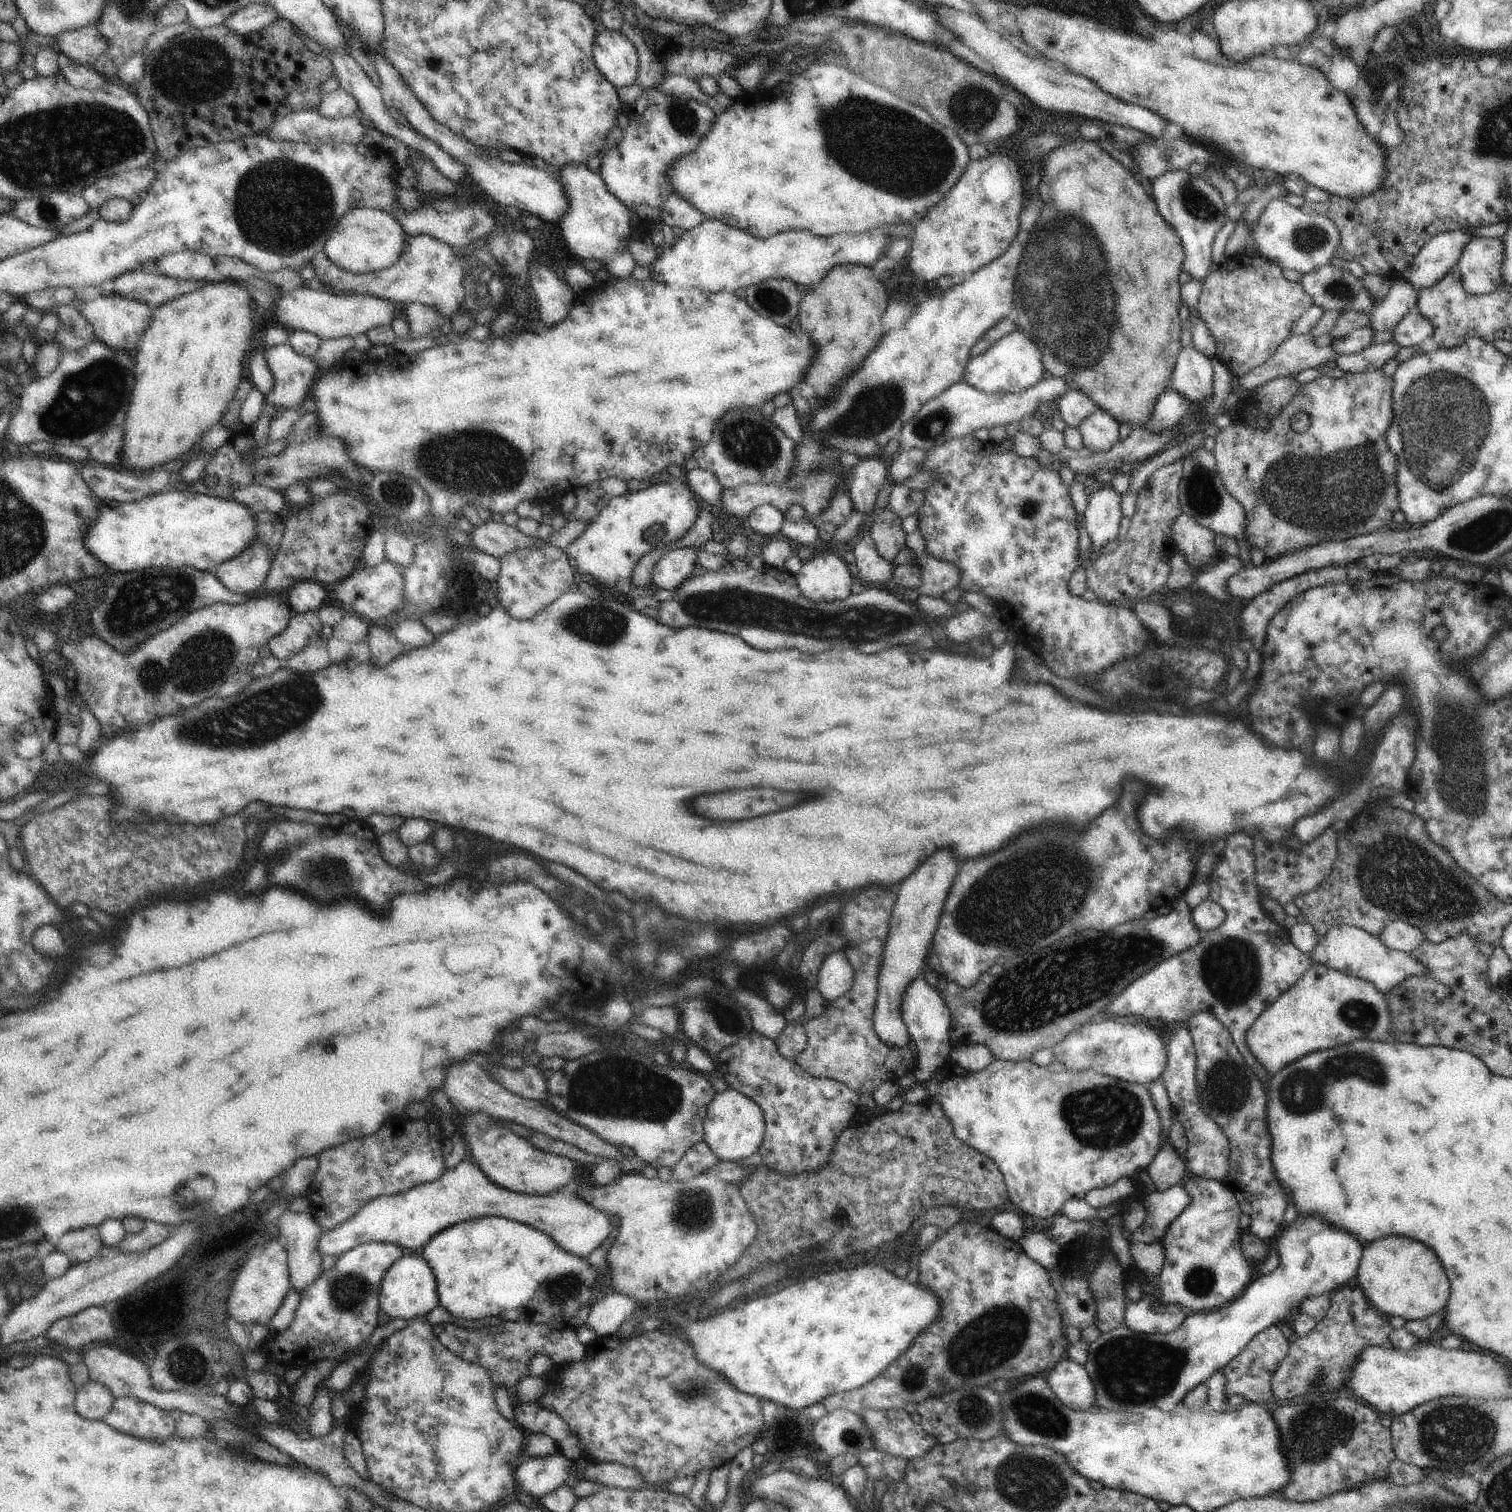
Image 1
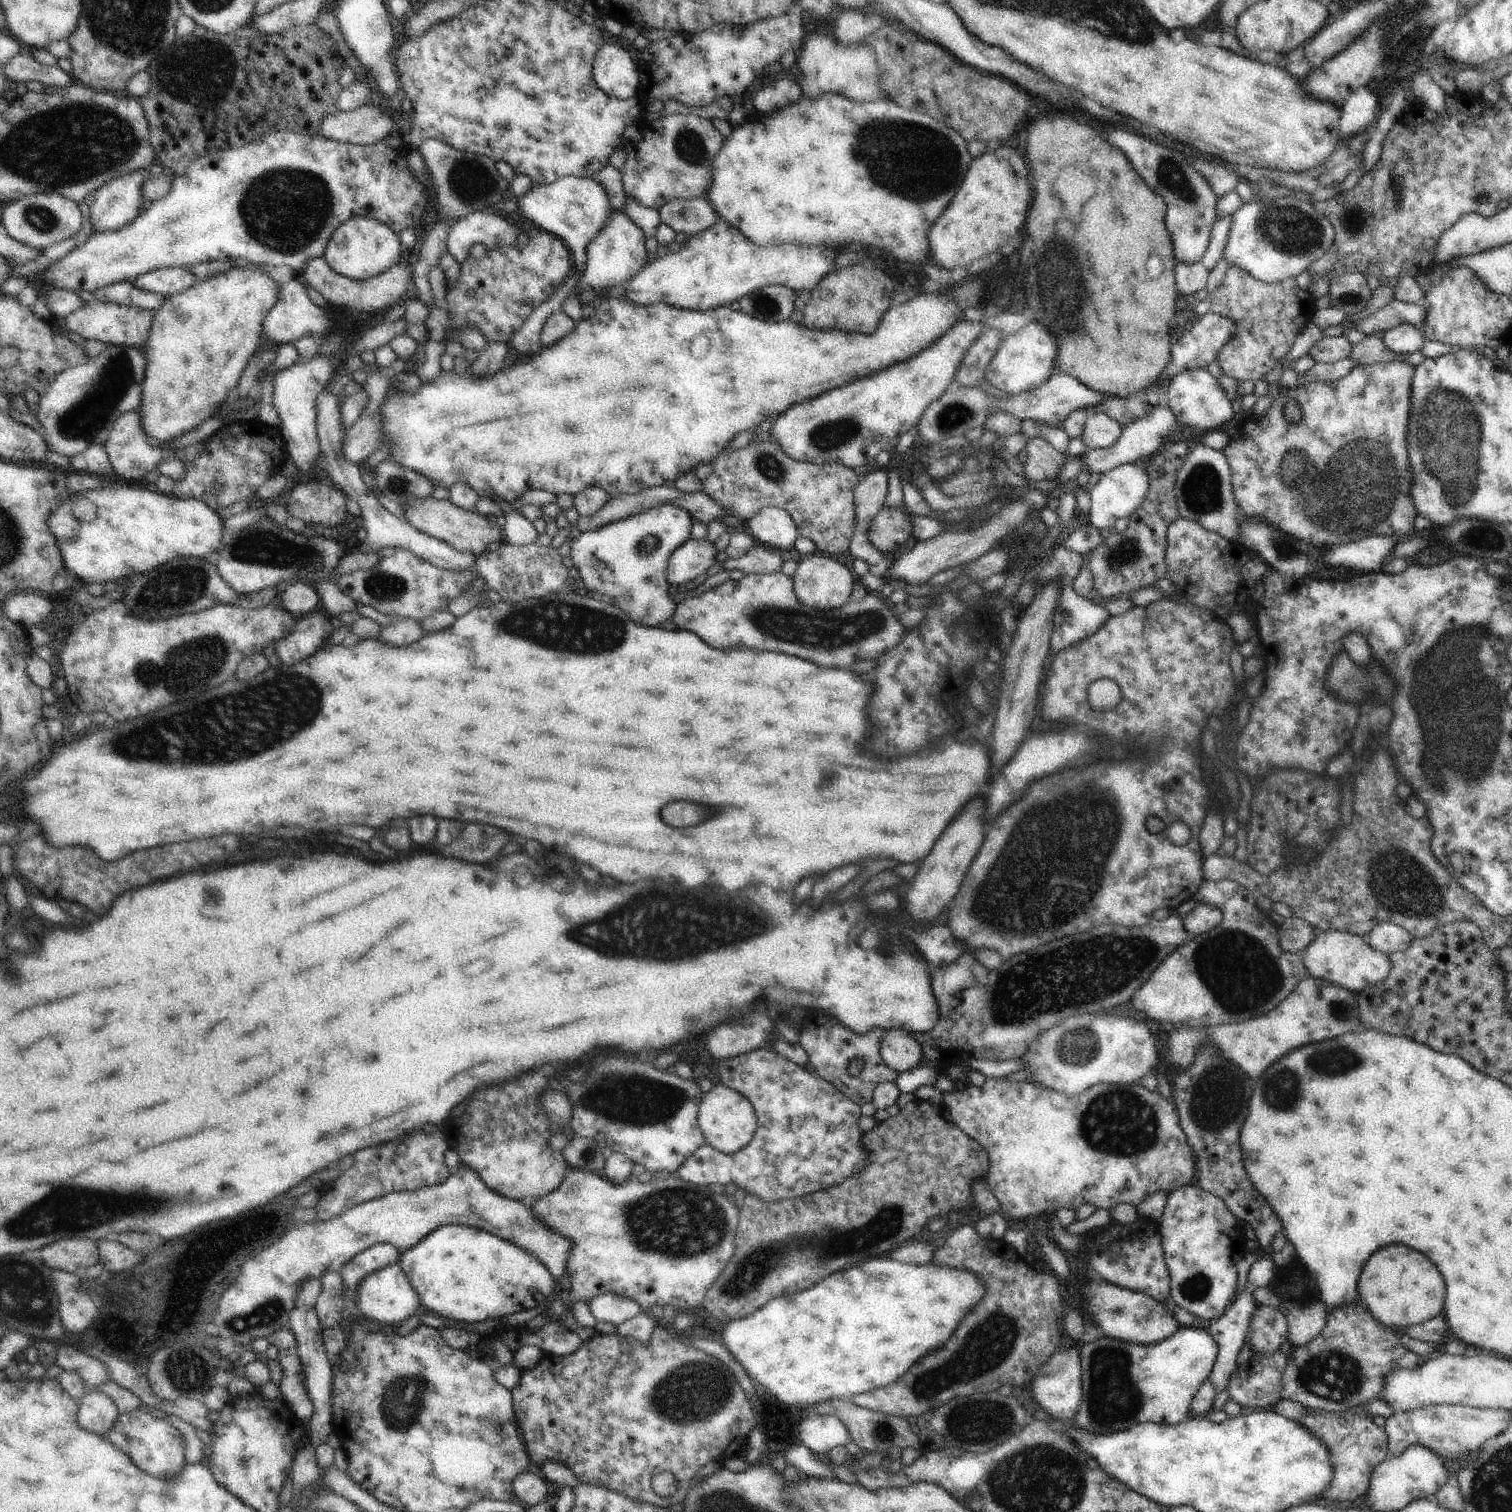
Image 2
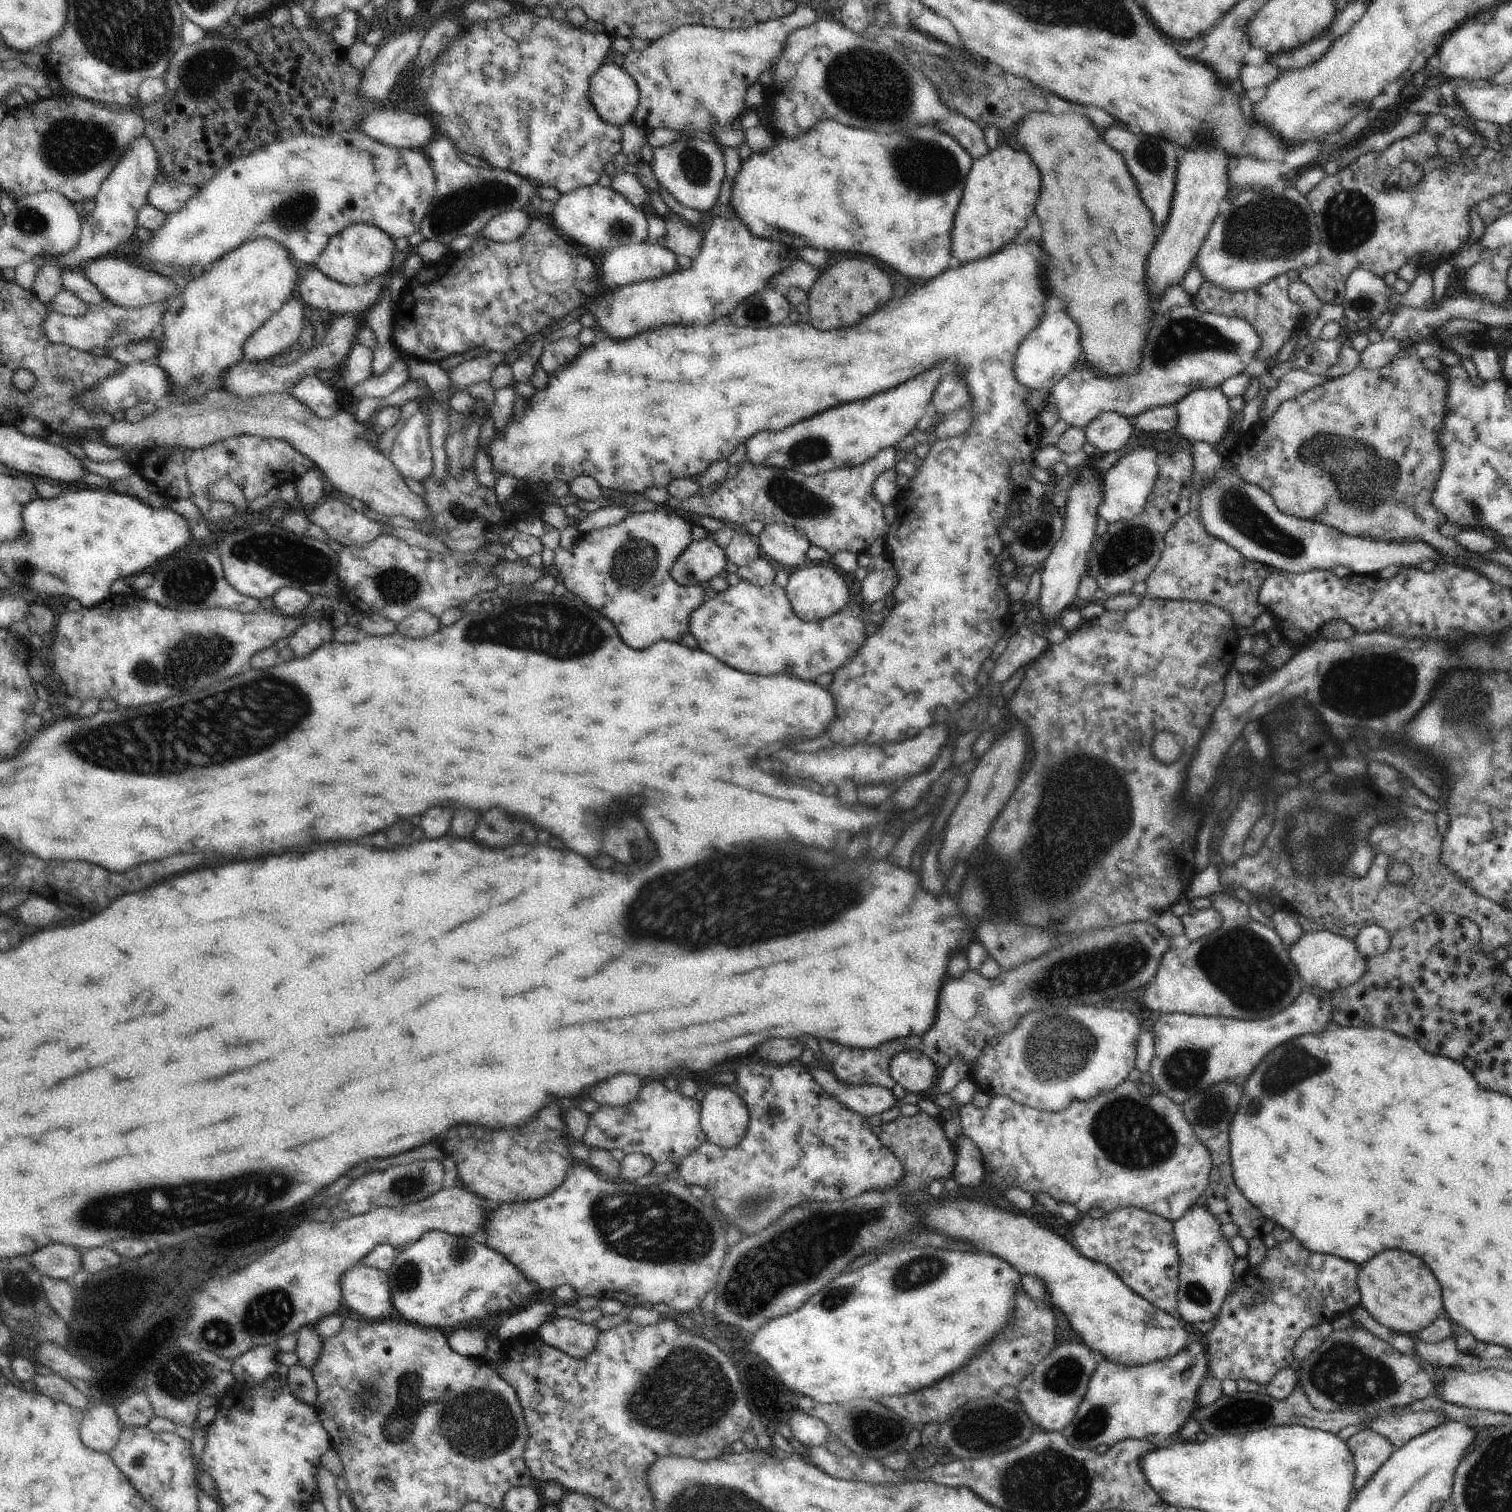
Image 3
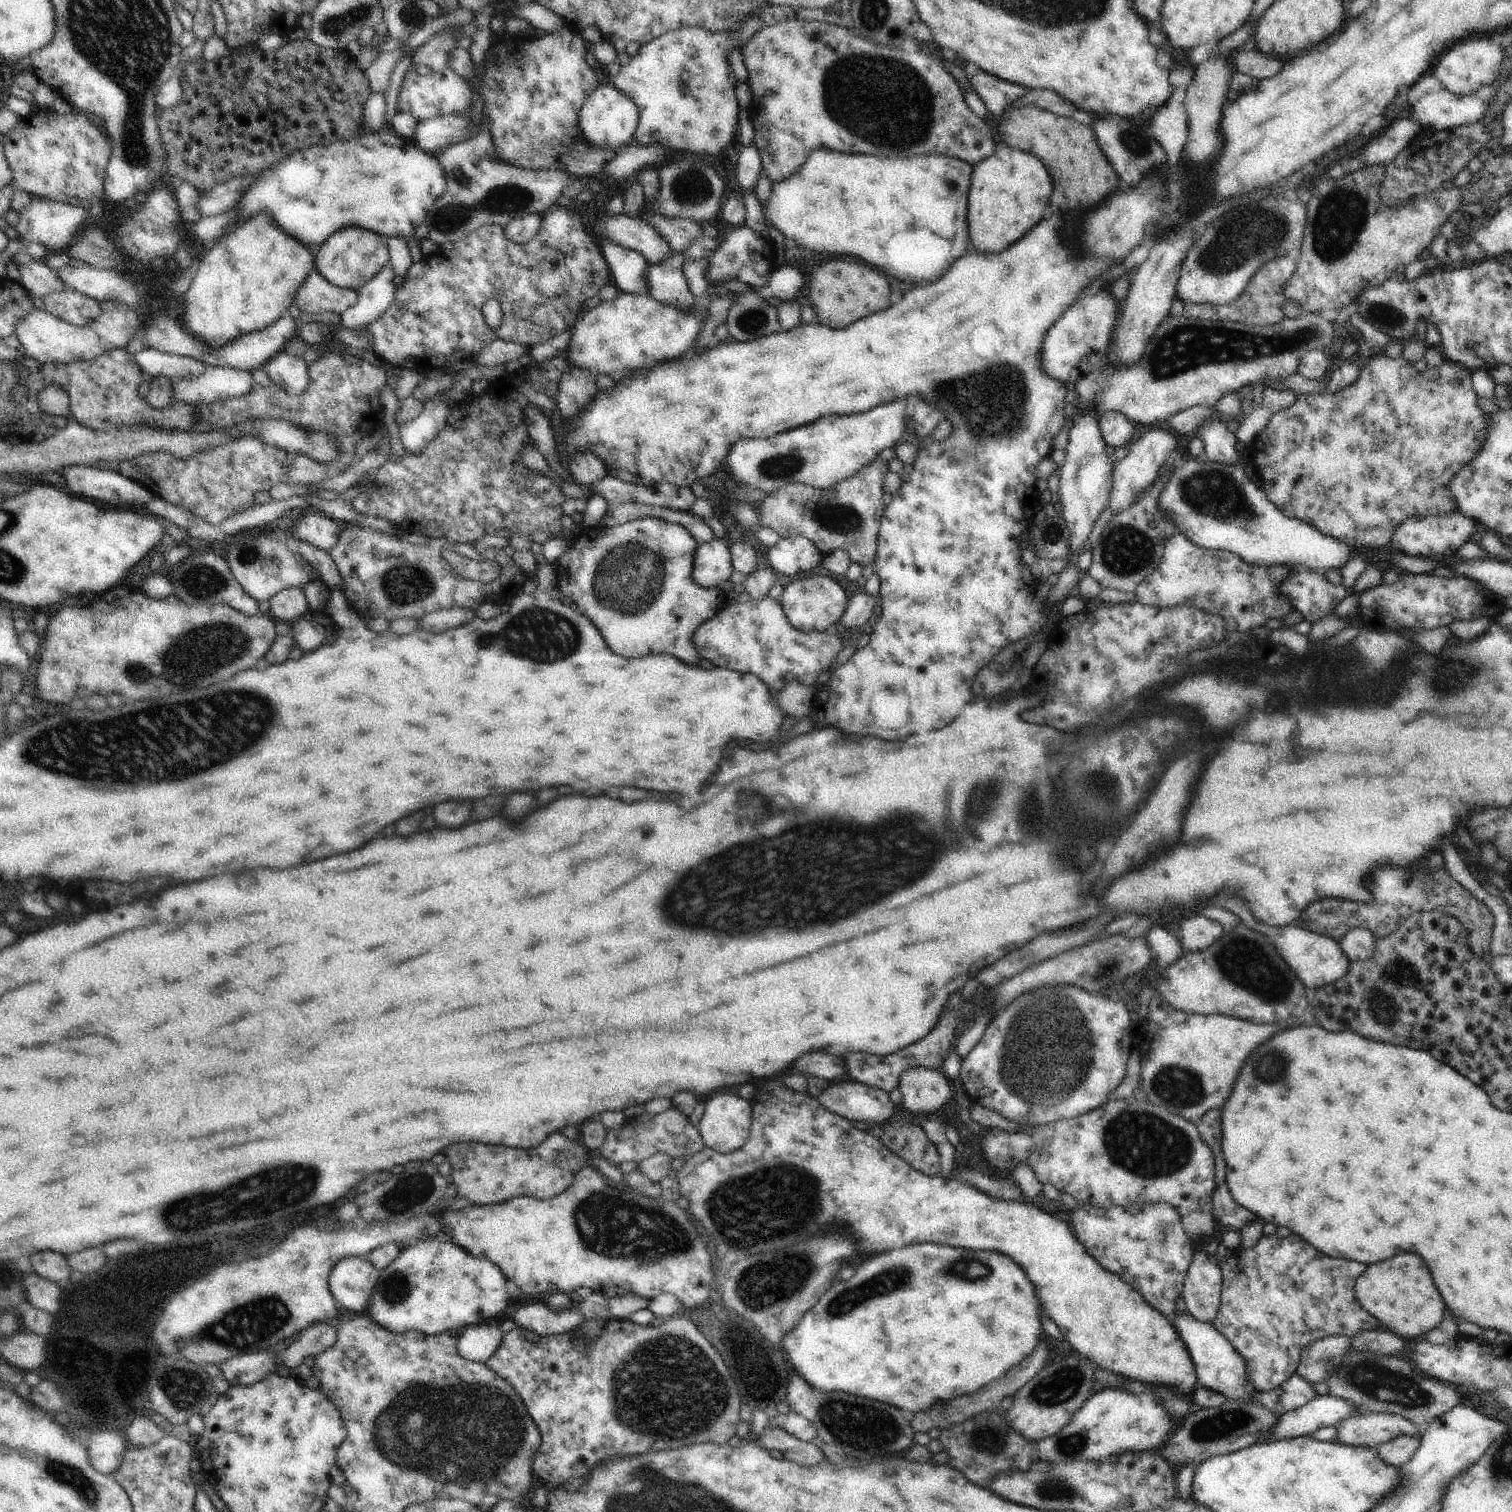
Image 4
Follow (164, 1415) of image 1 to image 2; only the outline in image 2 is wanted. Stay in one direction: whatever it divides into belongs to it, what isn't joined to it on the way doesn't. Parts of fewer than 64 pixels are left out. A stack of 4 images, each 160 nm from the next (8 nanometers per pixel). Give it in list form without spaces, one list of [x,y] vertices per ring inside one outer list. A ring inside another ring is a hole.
[[[147,1408],[133,1410],[118,1417],[108,1440],[120,1452],[123,1452],[140,1469],[154,1478],[168,1481],[179,1477],[184,1470],[187,1442],[182,1432],[166,1419],[157,1419],[150,1415]]]

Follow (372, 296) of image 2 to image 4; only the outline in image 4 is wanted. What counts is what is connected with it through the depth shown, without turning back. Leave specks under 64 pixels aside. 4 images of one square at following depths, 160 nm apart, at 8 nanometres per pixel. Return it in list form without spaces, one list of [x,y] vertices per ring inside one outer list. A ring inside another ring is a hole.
[[[317,270],[312,271],[305,283],[299,288],[295,298],[296,306],[300,312],[308,314],[322,314],[322,312],[334,312],[334,314],[343,314],[351,305],[356,304],[359,293],[352,289],[345,289],[330,284]]]

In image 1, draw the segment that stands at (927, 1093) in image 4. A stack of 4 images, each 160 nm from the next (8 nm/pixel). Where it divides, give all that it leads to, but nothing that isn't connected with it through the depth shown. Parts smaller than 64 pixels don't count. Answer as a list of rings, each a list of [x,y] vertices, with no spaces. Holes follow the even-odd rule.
[[[946,848],[936,850],[912,876],[900,884],[900,894],[890,920],[890,936],[887,936],[883,960],[879,970],[878,986],[875,990],[873,1028],[875,1033],[891,1049],[913,1048],[907,1026],[903,1023],[900,1003],[903,992],[916,977],[922,974],[923,960],[928,956],[938,920],[954,884],[954,878],[962,862]]]

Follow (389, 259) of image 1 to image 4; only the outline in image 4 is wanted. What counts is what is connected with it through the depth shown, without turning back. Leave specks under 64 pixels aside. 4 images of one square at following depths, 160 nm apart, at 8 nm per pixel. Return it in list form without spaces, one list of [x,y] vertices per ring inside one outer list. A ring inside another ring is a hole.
[[[348,227],[333,234],[316,252],[316,270],[334,286],[358,292],[389,262],[387,237],[362,227]]]

